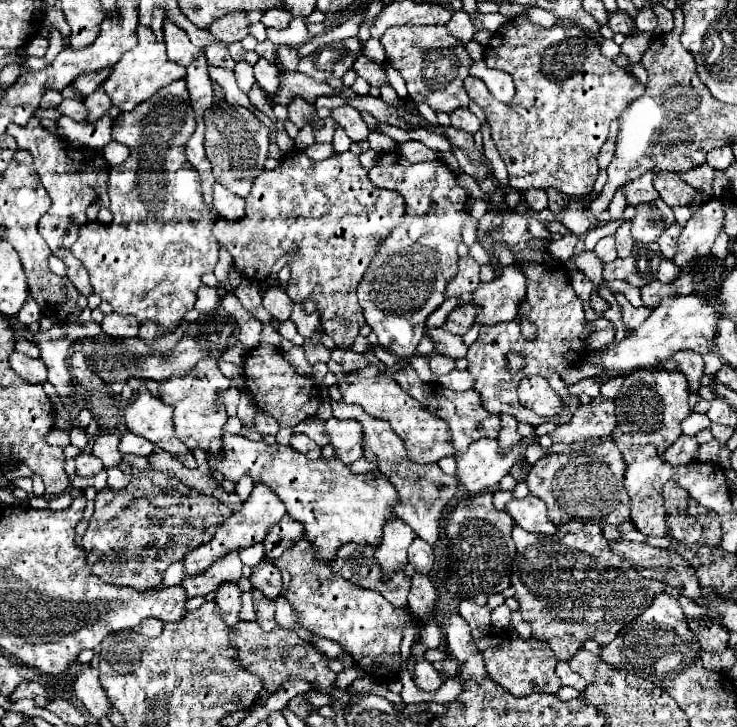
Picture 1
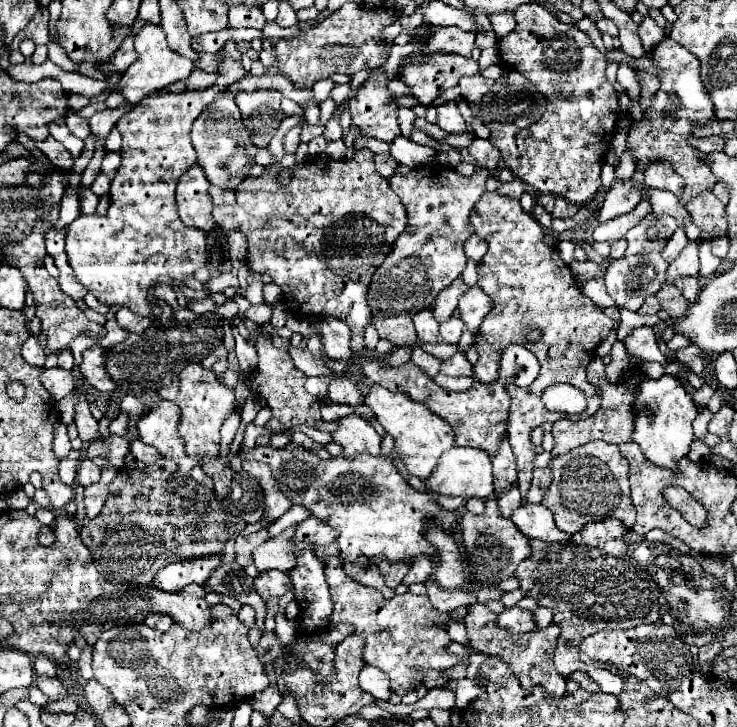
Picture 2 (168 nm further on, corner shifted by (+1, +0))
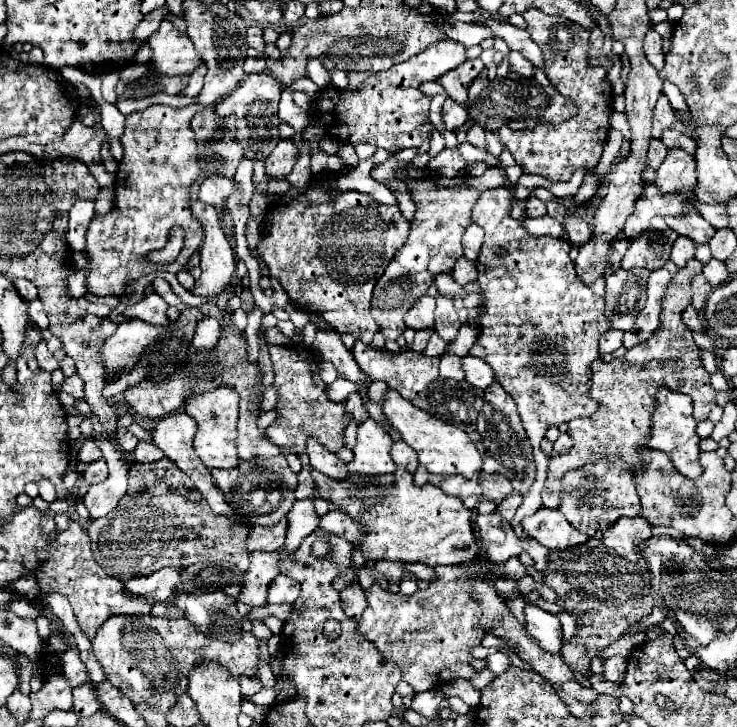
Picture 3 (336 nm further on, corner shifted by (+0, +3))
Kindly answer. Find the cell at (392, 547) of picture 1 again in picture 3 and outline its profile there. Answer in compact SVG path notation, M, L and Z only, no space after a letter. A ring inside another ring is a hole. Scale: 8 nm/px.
M379 560L375 564L375 568L379 572L383 572L383 576L389 580L389 582L401 582L401 576L403 576L403 564L401 562L387 562L387 560Z

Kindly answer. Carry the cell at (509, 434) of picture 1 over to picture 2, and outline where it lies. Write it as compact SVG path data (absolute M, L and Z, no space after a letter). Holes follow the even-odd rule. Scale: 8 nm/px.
M508 435L502 437L500 449L492 457L492 473L494 473L496 489L508 489L512 483L516 483L516 459L514 459Z

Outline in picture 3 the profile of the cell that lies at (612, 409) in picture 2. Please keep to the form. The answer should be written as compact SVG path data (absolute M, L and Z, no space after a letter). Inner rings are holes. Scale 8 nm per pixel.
M689 260L685 268L677 272L667 288L663 300L661 324L655 334L641 346L633 346L625 356L613 358L611 362L597 360L593 364L593 398L599 402L599 410L591 418L577 418L569 422L569 436L573 438L573 448L569 454L551 458L549 476L543 488L543 506L557 510L563 496L561 478L569 470L583 468L589 462L619 456L627 462L631 474L635 474L635 452L645 448L647 436L651 436L651 416L655 412L655 392L665 386L673 392L689 394L695 406L695 420L707 420L711 408L715 406L715 390L711 388L711 376L701 364L701 354L693 342L691 330L683 324L681 314L691 304L691 280L701 272L703 264L699 260Z

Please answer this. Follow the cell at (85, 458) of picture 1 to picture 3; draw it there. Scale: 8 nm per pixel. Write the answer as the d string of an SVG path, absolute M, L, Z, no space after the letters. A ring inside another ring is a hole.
M97 460L97 462L87 464L83 478L85 478L89 484L99 484L99 482L103 482L103 480L107 478L107 464L105 464L105 460Z

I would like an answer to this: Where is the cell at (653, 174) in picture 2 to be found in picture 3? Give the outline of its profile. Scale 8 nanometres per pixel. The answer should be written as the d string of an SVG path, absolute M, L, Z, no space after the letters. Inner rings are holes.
M651 140L651 146L649 146L649 154L647 154L647 162L653 170L659 168L659 164L663 164L667 156L667 146L661 142L661 140Z

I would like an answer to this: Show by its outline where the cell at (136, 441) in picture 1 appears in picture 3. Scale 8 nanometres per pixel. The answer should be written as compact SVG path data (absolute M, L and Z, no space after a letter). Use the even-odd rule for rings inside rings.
M139 442L135 448L137 462L157 462L163 458L163 450L159 450L153 442Z

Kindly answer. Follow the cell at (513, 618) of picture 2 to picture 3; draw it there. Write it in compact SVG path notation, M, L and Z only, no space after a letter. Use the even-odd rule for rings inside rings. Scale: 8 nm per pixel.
M525 606L525 630L551 654L561 652L561 622L557 616L541 610L539 606Z

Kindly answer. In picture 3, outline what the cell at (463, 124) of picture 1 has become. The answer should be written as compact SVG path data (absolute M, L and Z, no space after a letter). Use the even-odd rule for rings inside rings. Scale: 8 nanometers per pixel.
M447 98L445 104L443 104L443 120L445 120L445 126L449 130L455 130L457 126L465 124L467 120L467 110L463 106L459 106L455 100Z

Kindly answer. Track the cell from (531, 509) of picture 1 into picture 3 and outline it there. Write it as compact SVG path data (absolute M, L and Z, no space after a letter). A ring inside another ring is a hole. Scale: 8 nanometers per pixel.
M541 508L523 520L525 532L549 550L567 550L589 540L589 536L575 530L559 510Z

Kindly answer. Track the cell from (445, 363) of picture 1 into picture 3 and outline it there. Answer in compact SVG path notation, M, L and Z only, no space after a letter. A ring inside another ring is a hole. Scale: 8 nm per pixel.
M465 356L463 368L465 368L467 382L473 384L475 388L487 388L491 386L491 382L495 382L495 374L491 372L491 366L475 356Z

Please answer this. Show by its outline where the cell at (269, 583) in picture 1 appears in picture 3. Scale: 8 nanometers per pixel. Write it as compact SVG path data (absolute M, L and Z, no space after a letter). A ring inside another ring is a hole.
M279 574L269 586L269 604L293 604L299 596L301 586L289 578Z

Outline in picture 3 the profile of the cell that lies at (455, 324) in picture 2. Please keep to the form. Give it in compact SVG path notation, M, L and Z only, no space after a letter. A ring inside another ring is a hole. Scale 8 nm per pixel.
M433 332L433 336L431 336L431 340L427 342L427 348L423 350L423 354L425 354L425 356L441 356L441 354L445 352L445 348L447 348L447 344L445 344L443 340L439 340L439 336Z

